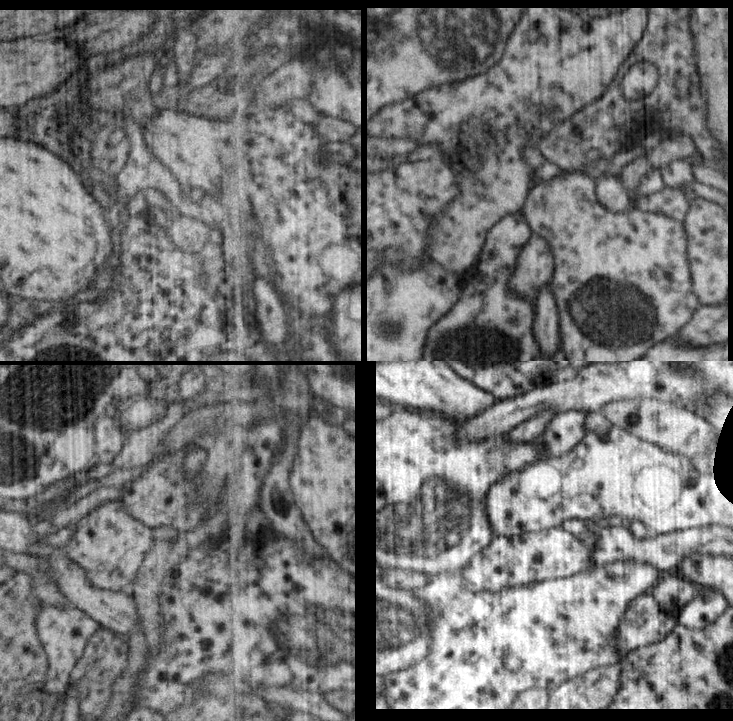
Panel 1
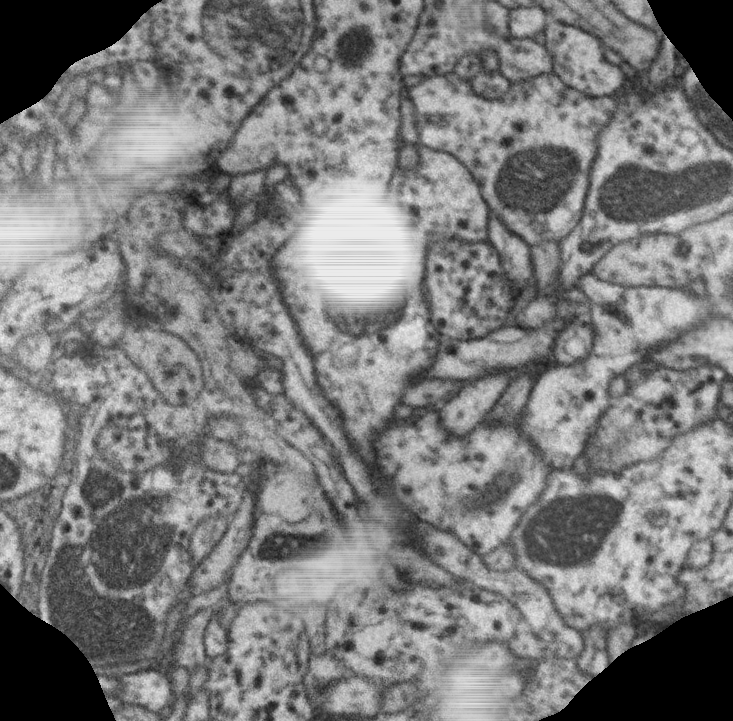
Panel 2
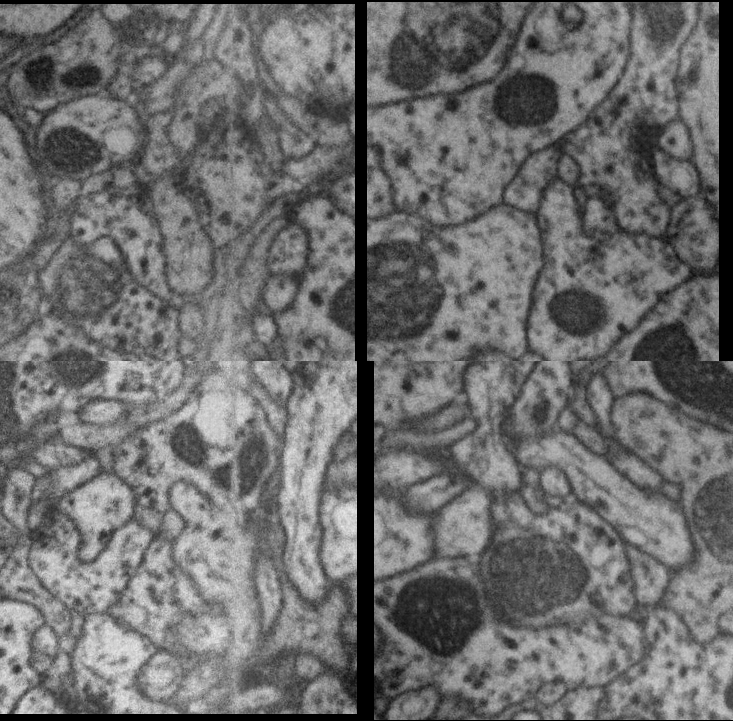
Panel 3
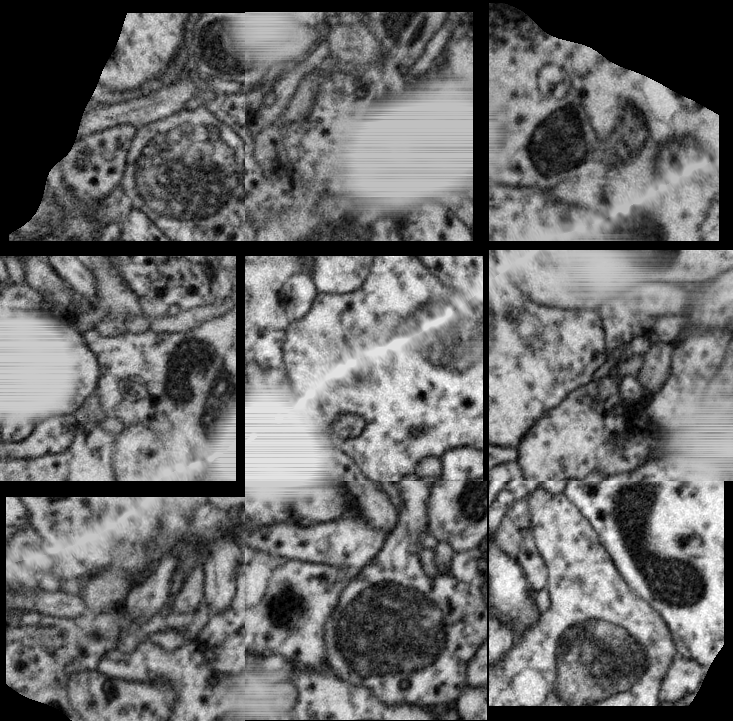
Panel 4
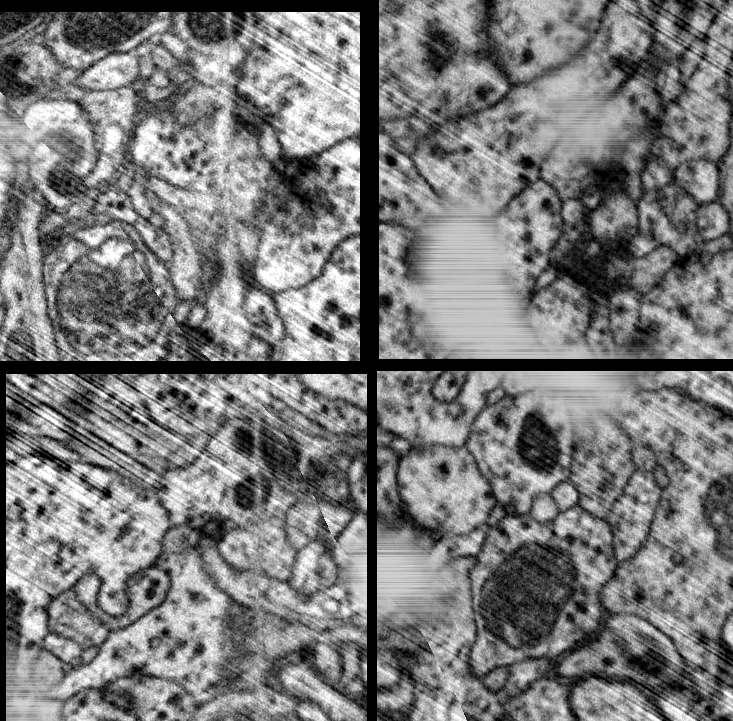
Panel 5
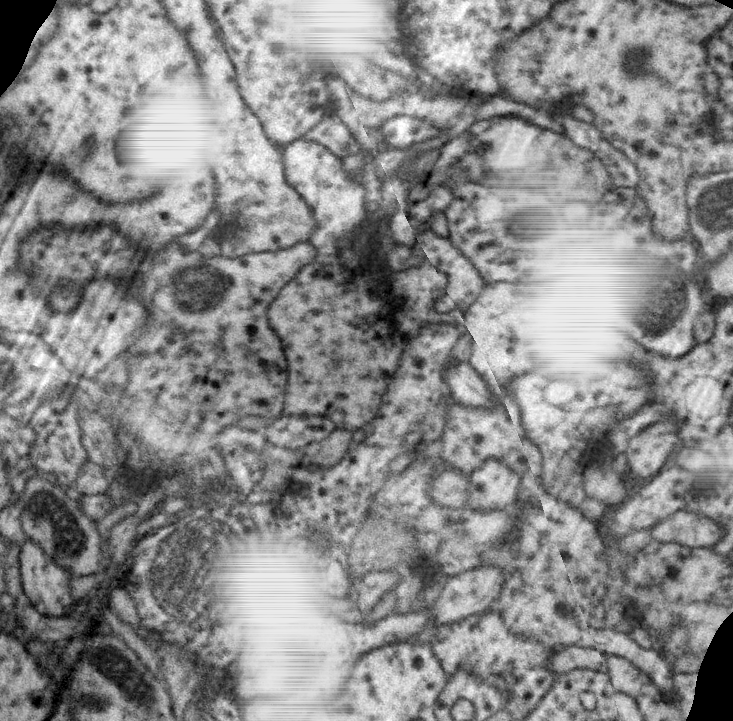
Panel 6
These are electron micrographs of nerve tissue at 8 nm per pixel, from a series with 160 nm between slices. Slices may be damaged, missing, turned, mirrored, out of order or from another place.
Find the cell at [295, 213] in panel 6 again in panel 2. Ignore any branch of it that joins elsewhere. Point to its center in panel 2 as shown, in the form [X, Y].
[338, 131]

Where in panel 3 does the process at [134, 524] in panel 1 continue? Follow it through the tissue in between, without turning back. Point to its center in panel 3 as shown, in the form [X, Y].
[85, 588]

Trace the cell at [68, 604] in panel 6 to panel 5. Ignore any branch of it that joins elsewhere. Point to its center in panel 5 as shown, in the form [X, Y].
[53, 141]

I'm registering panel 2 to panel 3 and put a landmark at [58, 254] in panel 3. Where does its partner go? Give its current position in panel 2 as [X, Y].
[59, 437]

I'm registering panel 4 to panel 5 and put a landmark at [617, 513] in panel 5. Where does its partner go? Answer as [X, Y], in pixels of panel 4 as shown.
[495, 603]

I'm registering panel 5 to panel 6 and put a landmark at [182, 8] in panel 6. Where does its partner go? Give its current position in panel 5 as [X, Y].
[634, 34]

